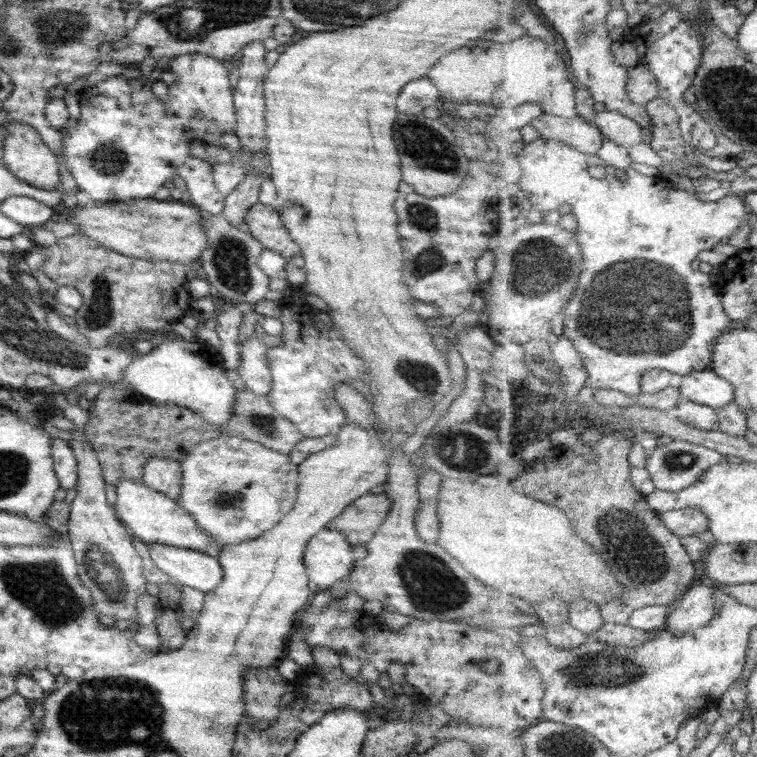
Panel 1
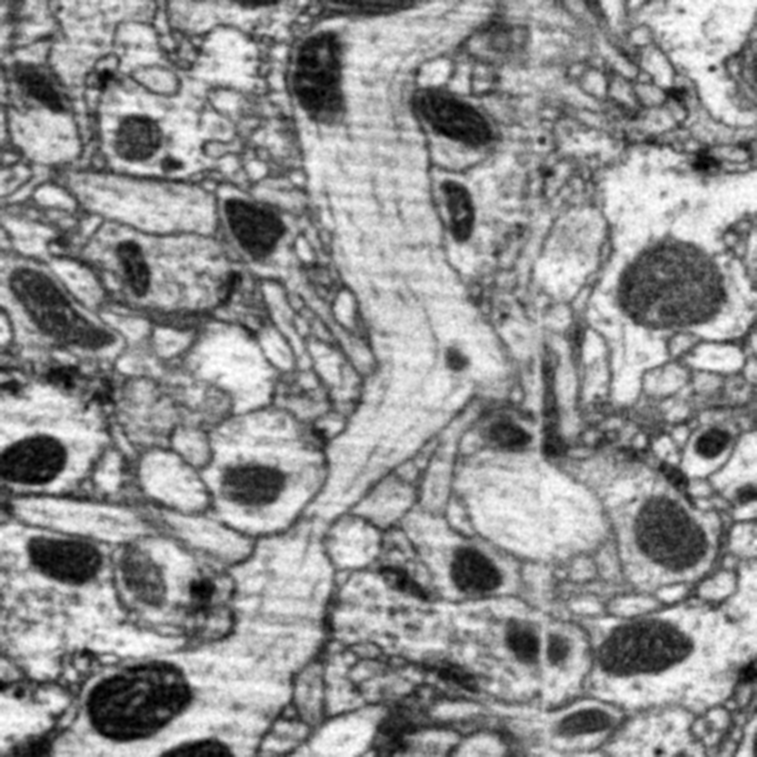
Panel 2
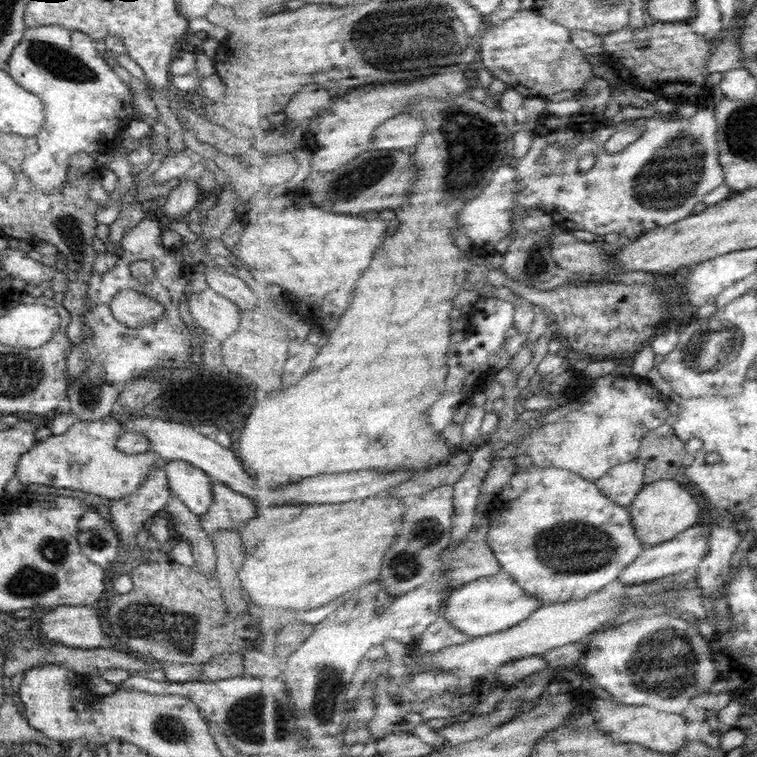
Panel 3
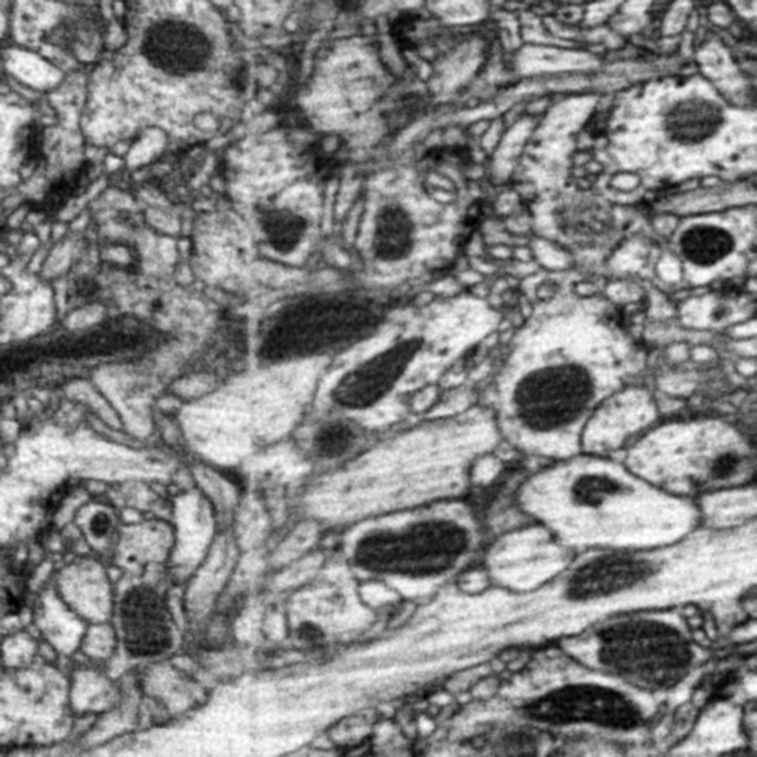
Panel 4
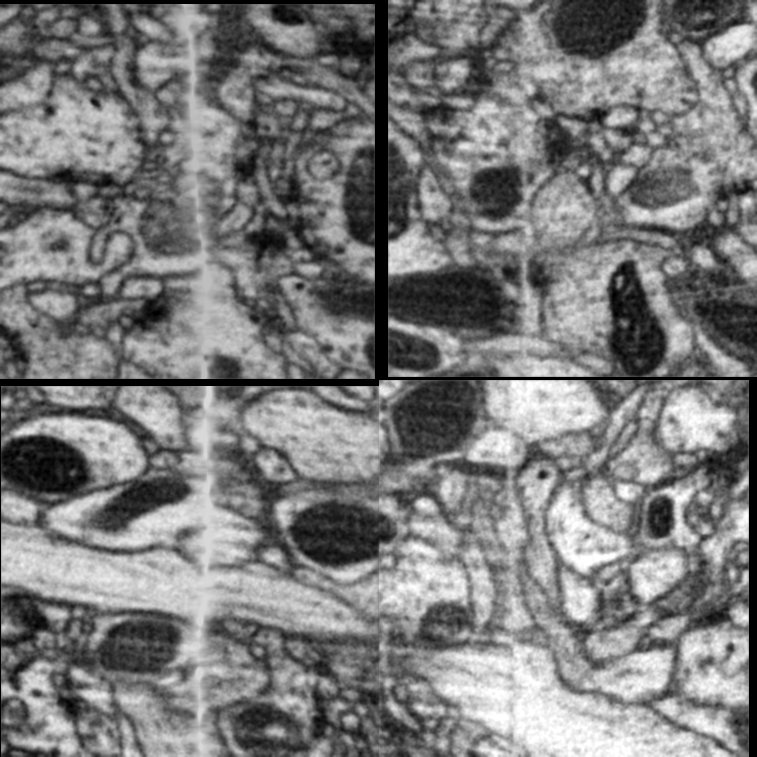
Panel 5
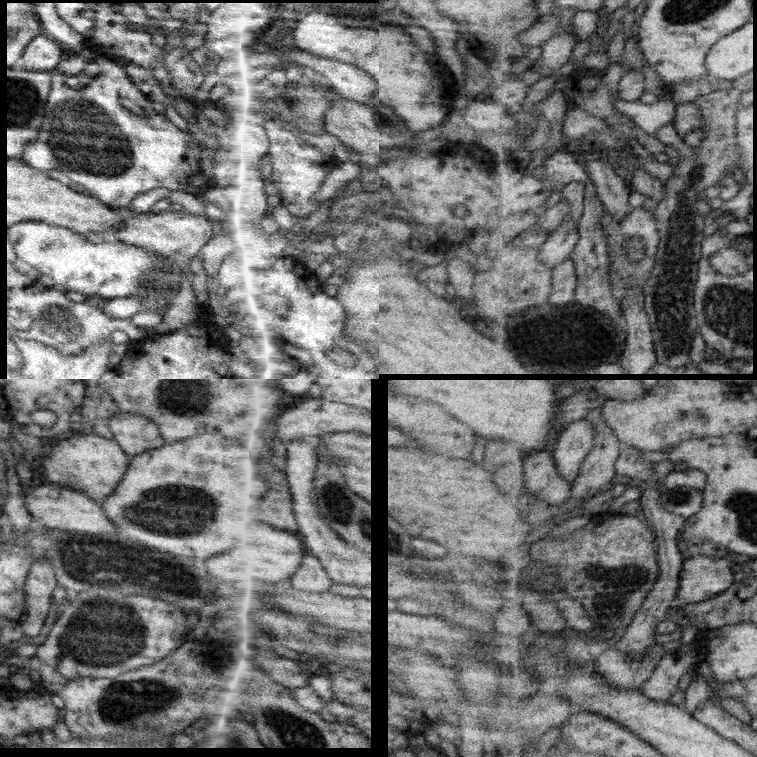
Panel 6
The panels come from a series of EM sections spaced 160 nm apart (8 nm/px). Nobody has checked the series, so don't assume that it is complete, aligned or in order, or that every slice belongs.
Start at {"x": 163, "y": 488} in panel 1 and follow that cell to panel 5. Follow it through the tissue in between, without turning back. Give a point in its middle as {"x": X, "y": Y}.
{"x": 154, "y": 412}

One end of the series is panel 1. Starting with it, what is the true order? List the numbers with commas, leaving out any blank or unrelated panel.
1, 2, 3, 6, 4, 5

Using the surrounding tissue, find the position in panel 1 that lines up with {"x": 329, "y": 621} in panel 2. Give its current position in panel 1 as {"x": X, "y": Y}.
{"x": 292, "y": 643}

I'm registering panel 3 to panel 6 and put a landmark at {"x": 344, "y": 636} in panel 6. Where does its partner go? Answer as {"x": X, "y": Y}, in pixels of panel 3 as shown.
{"x": 423, "y": 692}

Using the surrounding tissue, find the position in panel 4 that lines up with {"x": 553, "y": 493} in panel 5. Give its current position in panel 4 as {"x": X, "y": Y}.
{"x": 208, "y": 519}

